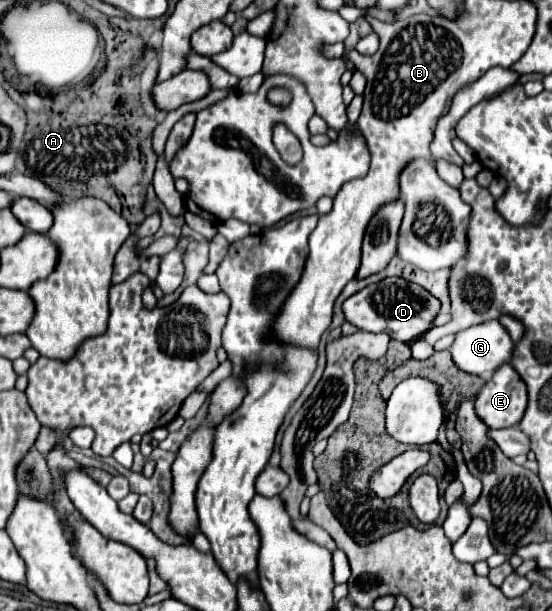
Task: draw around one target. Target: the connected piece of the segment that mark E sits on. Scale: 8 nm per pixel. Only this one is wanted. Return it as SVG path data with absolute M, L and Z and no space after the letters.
M503 363L499 371L481 387L475 411L489 429L505 429L519 423L527 407L527 387L517 371Z

